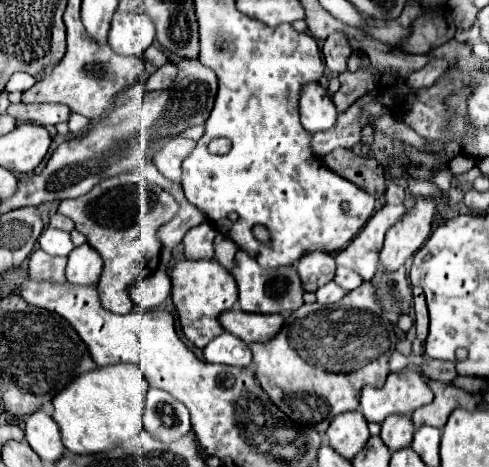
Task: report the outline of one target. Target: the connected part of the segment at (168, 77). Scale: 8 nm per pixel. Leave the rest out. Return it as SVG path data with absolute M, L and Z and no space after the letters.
M166 62L162 68L158 68L146 82L146 90L168 90L172 88L174 80L176 80L176 66L172 62Z

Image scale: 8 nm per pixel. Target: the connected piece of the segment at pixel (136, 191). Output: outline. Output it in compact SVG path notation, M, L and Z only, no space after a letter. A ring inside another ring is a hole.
M128 172L104 178L88 194L60 202L58 212L74 220L76 230L84 232L88 244L104 260L104 270L98 282L102 306L116 314L132 312L134 304L128 298L128 288L136 280L152 274L156 264L160 264L162 246L158 228L178 214L178 202L168 192L160 190L160 186L148 184L142 176Z

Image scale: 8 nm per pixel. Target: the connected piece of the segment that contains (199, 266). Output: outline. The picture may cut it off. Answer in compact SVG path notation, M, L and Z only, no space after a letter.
M180 260L172 270L168 270L172 280L172 302L178 310L180 326L184 336L198 348L204 348L212 338L224 332L218 322L220 312L230 310L238 300L238 288L234 276L220 266L218 260Z

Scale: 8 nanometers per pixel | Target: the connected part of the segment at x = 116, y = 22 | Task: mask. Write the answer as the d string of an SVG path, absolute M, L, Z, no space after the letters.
M114 12L108 44L122 56L144 56L146 48L154 42L154 22L148 14L140 12Z

